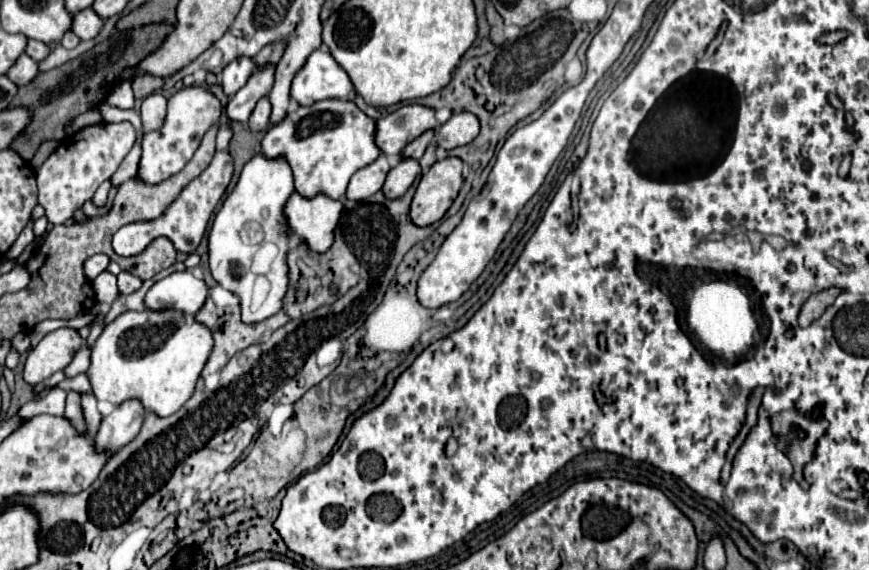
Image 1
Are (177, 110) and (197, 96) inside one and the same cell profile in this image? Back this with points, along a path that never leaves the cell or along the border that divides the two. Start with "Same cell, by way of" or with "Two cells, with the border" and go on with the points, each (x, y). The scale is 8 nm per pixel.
Same cell, by way of (185, 99)

